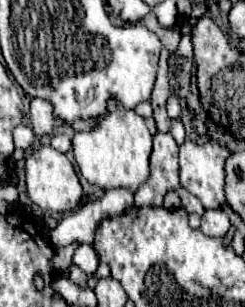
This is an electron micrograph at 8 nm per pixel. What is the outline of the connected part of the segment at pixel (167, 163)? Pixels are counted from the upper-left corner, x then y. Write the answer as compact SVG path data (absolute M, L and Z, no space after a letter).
M156 134L154 136L154 150L150 156L150 178L140 186L134 196L134 206L162 206L166 192L174 190L186 212L196 212L202 216L204 208L200 200L182 188L178 178L178 144L174 142L172 134Z

